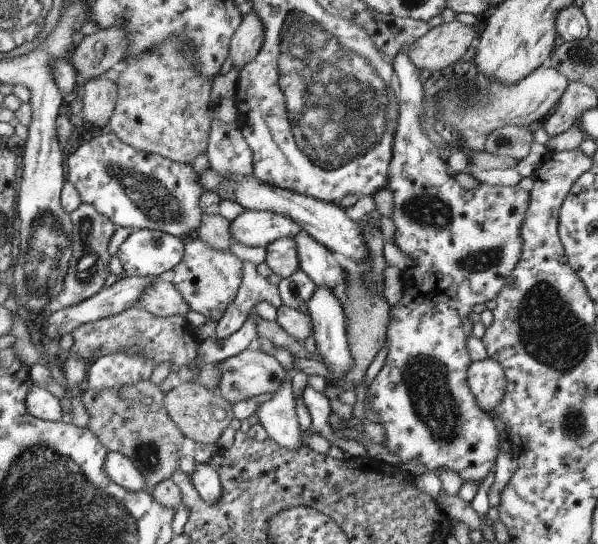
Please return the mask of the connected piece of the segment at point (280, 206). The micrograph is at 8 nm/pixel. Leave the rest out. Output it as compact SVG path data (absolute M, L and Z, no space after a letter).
M208 168L202 174L198 174L198 183L202 189L218 193L220 199L230 199L241 205L245 210L258 210L274 212L284 217L289 217L297 223L302 230L308 232L310 237L325 245L330 251L342 253L344 257L354 260L356 263L362 260L370 261L369 249L362 237L359 222L353 222L343 211L342 207L332 202L325 202L305 196L293 191L279 188L260 181L253 173L247 176L232 174L223 176L212 168Z

